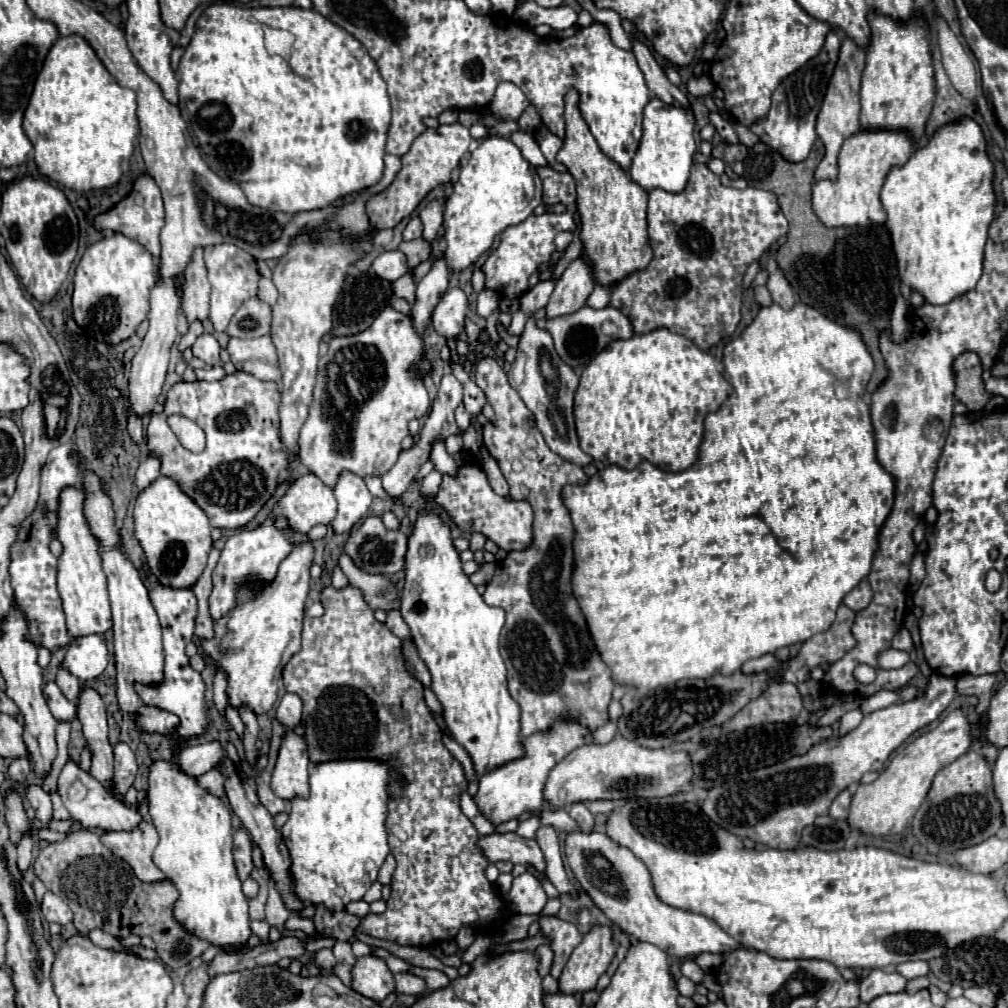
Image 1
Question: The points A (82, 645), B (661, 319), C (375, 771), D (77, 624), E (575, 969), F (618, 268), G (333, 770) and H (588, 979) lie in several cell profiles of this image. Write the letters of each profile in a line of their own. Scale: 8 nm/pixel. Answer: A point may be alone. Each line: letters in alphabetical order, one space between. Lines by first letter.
A
B
C G
D
E H
F

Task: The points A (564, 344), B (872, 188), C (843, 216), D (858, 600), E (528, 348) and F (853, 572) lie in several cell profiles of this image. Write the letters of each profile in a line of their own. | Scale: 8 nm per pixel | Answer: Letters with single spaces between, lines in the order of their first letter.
A
B C
D
E
F

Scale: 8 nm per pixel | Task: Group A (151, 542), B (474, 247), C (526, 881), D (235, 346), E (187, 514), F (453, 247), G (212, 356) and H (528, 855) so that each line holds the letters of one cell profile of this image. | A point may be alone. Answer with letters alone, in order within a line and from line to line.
A E
B F
C
D
G
H

